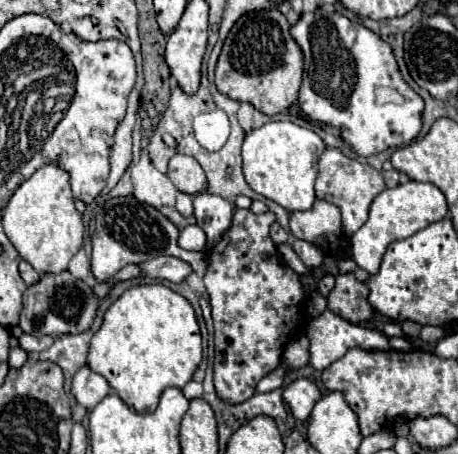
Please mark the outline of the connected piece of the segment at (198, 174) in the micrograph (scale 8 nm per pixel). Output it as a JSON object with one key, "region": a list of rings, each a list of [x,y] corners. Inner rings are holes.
{"region":[[[175,154],[169,160],[169,172],[167,172],[167,176],[177,186],[179,192],[195,196],[195,194],[201,194],[201,192],[207,190],[205,172],[199,166],[199,162],[195,158],[191,158],[191,156]]]}

